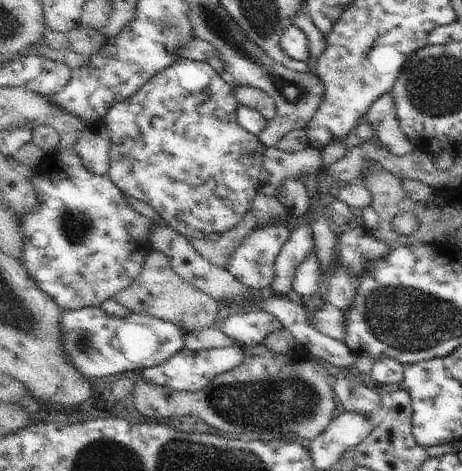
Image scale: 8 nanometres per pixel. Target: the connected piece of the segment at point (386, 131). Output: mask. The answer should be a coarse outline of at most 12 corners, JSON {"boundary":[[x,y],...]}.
{"boundary":[[385,94],[364,121],[375,140],[403,157],[416,149],[400,128],[395,100]]}

